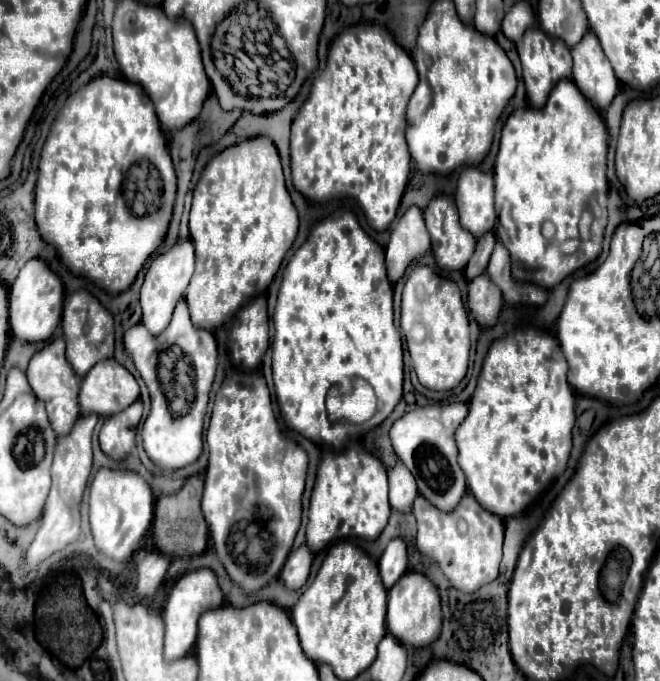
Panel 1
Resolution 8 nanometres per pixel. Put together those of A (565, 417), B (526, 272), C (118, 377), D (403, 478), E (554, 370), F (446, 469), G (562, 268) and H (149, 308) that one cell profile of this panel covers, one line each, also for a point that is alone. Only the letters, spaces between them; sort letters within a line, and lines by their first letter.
A E
B G
C
D
F
H

